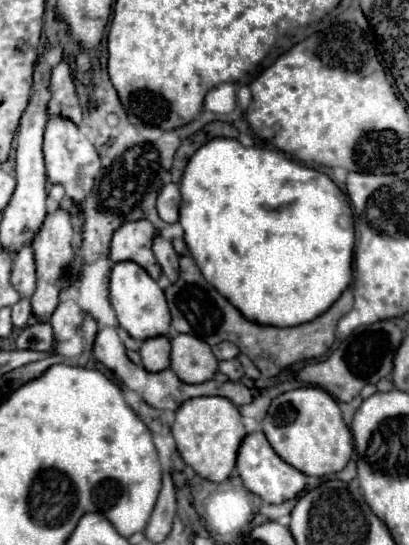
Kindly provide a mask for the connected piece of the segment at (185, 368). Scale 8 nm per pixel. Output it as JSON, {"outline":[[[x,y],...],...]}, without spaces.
{"outline":[[[178,334],[172,338],[172,362],[170,368],[186,384],[202,384],[214,378],[218,360],[210,346],[192,334]]]}

